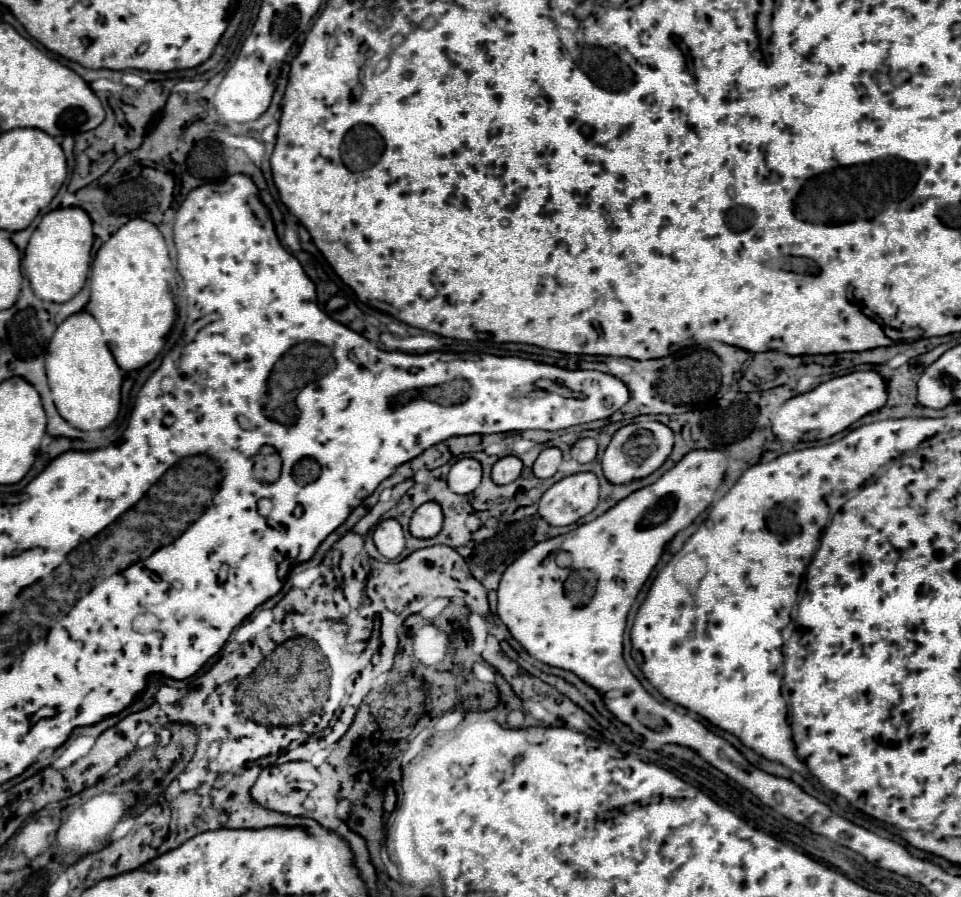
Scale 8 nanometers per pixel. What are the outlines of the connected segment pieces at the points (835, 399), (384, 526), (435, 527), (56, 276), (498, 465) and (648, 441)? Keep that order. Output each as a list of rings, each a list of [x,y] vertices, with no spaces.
[[[873,370],[851,372],[847,376],[839,376],[819,384],[815,390],[799,394],[777,406],[771,414],[771,430],[781,442],[803,442],[803,440],[825,440],[831,438],[861,416],[883,408],[887,402],[887,386],[881,374]]]
[[[397,520],[379,522],[375,532],[373,532],[373,540],[375,540],[377,550],[389,560],[397,558],[405,548],[405,538],[403,538],[401,526]]]
[[[427,502],[419,506],[411,518],[411,534],[415,538],[435,538],[443,526],[443,512],[437,502]]]
[[[57,208],[45,214],[25,250],[25,272],[29,276],[33,292],[41,300],[51,302],[71,300],[71,296],[75,296],[85,286],[93,240],[95,240],[93,224],[85,210]]]
[[[505,456],[495,462],[491,478],[495,484],[509,484],[521,476],[521,460],[517,456]]]
[[[633,422],[623,428],[619,428],[613,434],[613,440],[609,442],[601,466],[603,466],[603,476],[611,484],[627,484],[639,478],[645,478],[653,474],[671,454],[673,450],[673,432],[661,424],[661,422]]]

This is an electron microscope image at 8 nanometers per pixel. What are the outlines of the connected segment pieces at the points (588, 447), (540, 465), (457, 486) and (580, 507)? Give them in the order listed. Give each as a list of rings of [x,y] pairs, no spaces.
[[[581,438],[579,442],[575,442],[575,446],[571,448],[571,456],[585,464],[585,462],[591,462],[595,456],[597,456],[597,442],[593,438]]]
[[[545,448],[533,464],[533,474],[537,478],[551,478],[561,464],[561,450],[559,448]]]
[[[461,458],[457,460],[449,474],[447,484],[455,494],[471,494],[481,482],[481,464],[473,458]]]
[[[593,472],[571,474],[553,484],[539,500],[539,514],[551,526],[569,526],[587,516],[599,502],[599,482]]]

